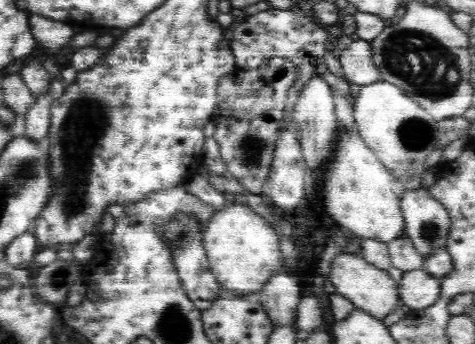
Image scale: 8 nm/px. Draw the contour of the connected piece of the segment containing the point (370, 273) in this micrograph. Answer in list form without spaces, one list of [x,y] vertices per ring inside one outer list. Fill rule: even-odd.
[[[348,251],[337,254],[332,259],[332,266],[330,266],[330,280],[336,287],[336,293],[352,301],[357,309],[364,310],[378,319],[383,320],[396,306],[401,304],[399,288],[392,276],[387,271],[380,270],[380,267],[375,267],[360,255],[348,253]]]

